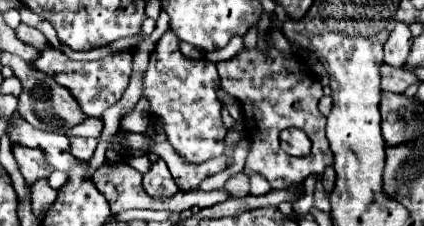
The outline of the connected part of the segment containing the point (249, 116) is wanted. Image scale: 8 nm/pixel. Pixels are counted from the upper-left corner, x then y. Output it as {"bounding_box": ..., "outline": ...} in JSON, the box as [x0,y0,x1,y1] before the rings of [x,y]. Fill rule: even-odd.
{"bounding_box":[217,45,333,189],"outline":[[[269,45],[269,53],[267,55],[259,53],[257,49],[255,51],[241,51],[237,57],[233,57],[229,61],[217,63],[221,87],[231,97],[235,97],[239,101],[239,105],[243,109],[243,117],[245,117],[245,127],[247,127],[247,133],[249,133],[249,139],[251,139],[251,153],[249,153],[247,163],[245,163],[245,173],[247,175],[251,175],[251,173],[263,175],[273,189],[287,189],[289,185],[301,185],[309,175],[323,175],[325,167],[329,167],[333,163],[333,153],[331,153],[327,137],[325,137],[325,117],[317,109],[317,103],[323,97],[323,87],[317,81],[317,77],[303,75],[305,69],[307,69],[307,65],[289,59],[287,55],[275,51],[271,45]],[[285,127],[299,127],[299,129],[307,131],[307,135],[313,141],[313,151],[311,151],[309,157],[297,159],[297,157],[285,155],[281,151],[281,147],[279,147],[279,133]]]}

